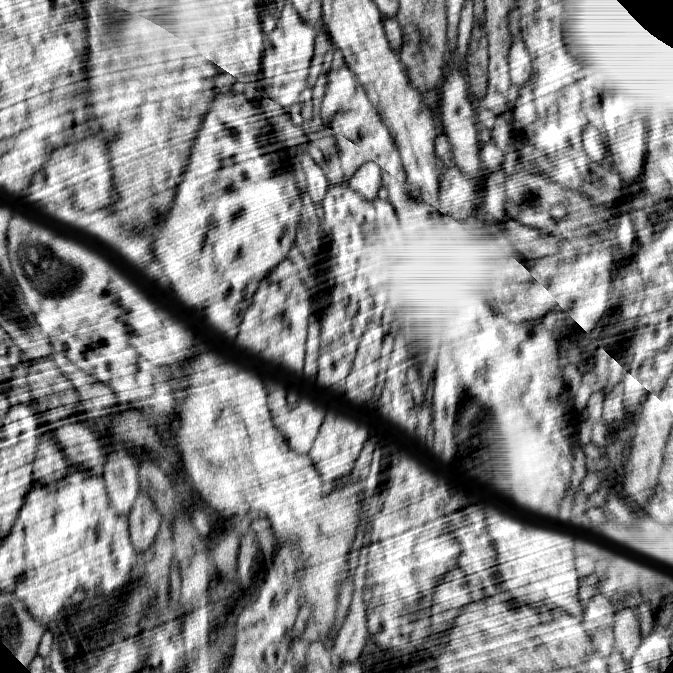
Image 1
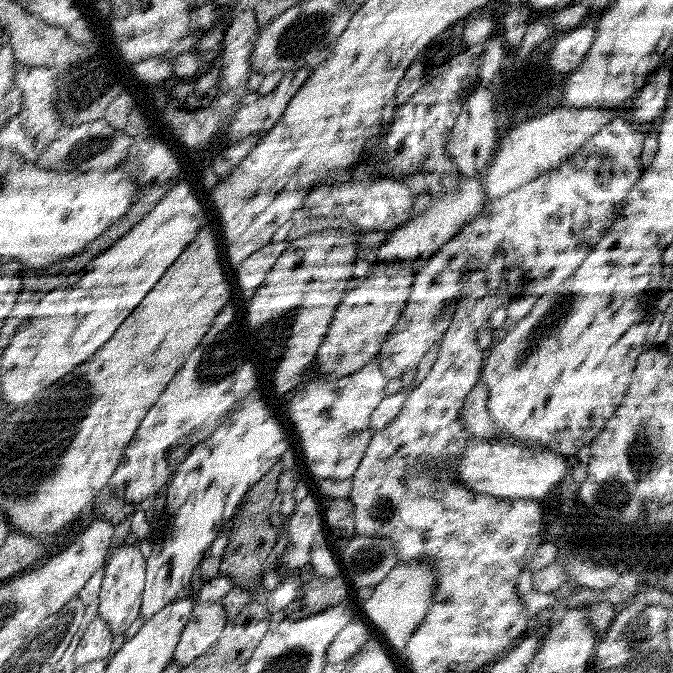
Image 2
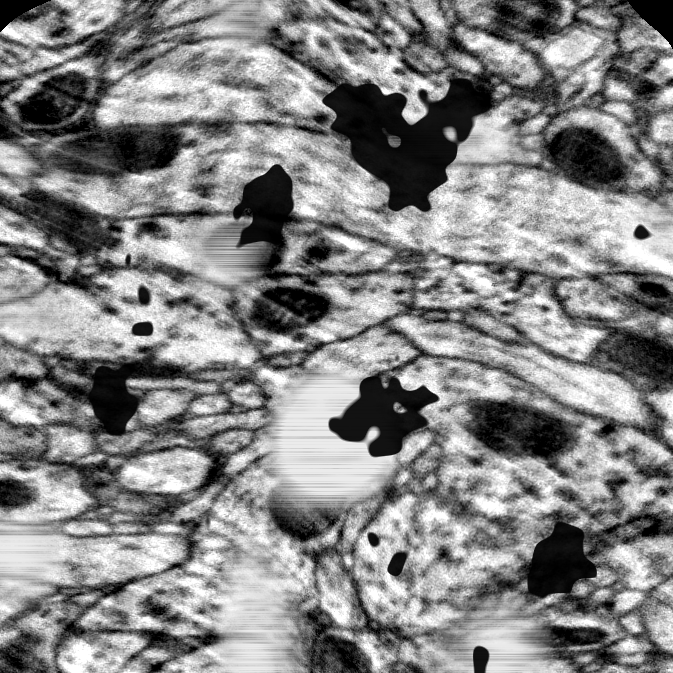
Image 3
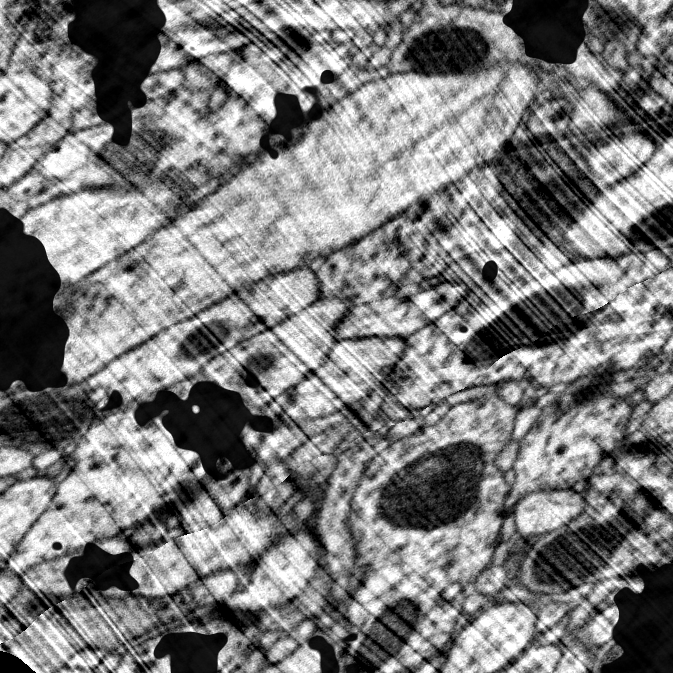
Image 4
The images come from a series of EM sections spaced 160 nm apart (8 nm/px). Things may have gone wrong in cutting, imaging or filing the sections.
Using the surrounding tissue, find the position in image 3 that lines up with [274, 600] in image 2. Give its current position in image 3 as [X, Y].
[72, 445]

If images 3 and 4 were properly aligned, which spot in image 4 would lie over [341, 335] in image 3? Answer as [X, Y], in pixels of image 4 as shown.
[330, 356]

